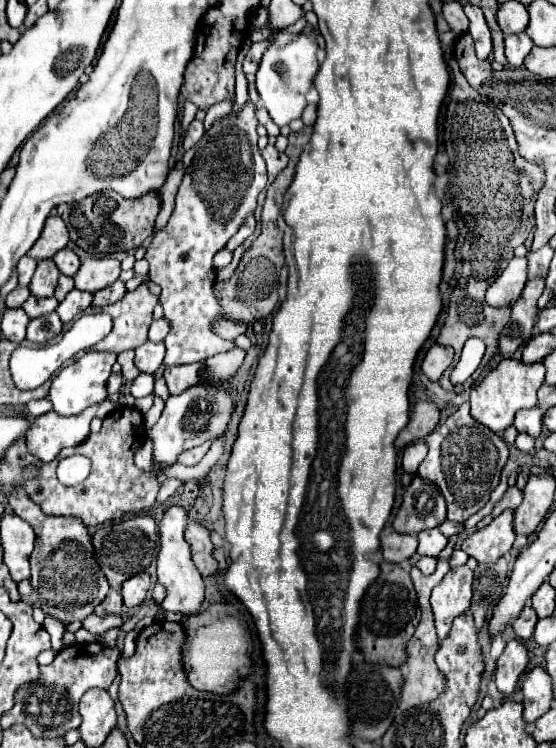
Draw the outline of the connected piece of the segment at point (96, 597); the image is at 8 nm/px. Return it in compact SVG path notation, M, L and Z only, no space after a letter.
M14 487L12 493L6 495L14 513L26 519L36 533L36 547L30 557L32 565L32 587L34 587L34 601L40 609L70 625L72 621L84 621L96 605L100 605L110 587L100 571L98 563L94 561L94 545L88 533L88 527L78 517L62 517L62 515L44 515L42 509L28 497L22 487Z

